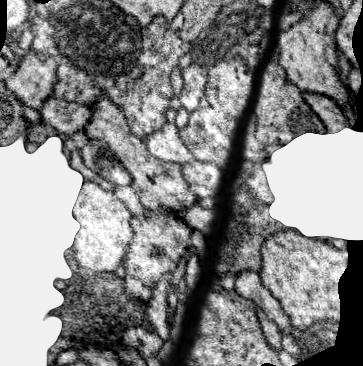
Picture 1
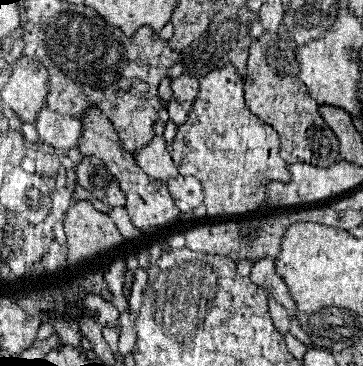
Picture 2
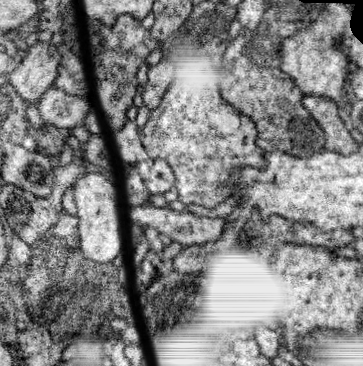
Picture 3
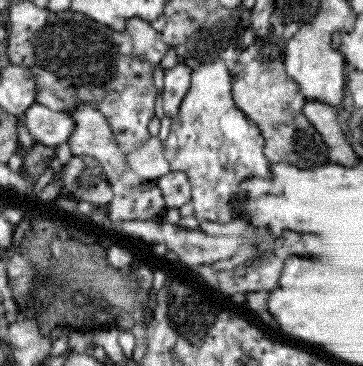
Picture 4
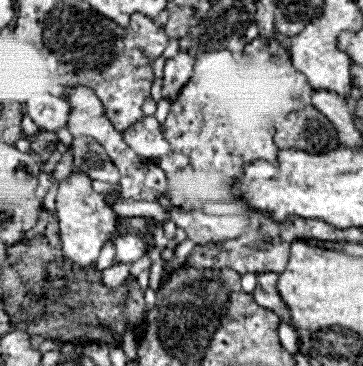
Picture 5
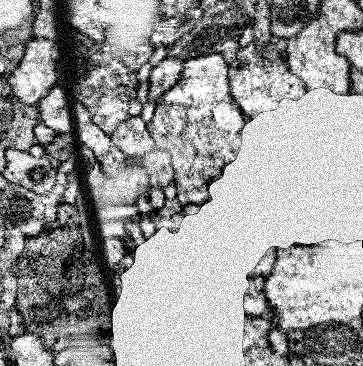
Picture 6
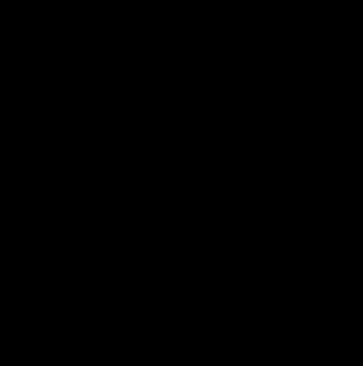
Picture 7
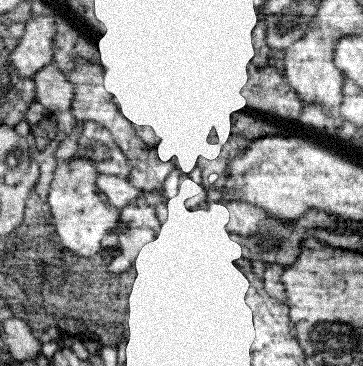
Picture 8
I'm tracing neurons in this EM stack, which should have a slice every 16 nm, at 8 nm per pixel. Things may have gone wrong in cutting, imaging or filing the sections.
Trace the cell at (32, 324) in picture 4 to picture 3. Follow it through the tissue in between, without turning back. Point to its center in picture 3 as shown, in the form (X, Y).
(42, 354)

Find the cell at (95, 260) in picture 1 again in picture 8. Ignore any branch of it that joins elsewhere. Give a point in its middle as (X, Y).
(82, 220)

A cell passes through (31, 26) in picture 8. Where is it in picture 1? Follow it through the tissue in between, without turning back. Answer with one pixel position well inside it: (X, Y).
(35, 81)

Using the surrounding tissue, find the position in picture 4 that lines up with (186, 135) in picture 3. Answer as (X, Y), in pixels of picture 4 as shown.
(203, 144)

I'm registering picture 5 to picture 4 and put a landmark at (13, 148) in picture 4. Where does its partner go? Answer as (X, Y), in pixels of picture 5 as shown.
(17, 133)

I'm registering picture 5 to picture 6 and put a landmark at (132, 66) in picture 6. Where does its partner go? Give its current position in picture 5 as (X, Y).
(149, 56)

